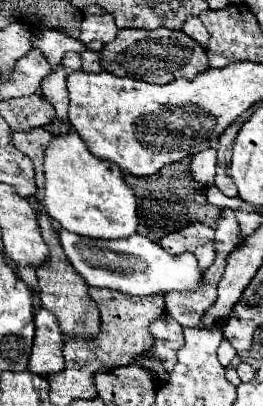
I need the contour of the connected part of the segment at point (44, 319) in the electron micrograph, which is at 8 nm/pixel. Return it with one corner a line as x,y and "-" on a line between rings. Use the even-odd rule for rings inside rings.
41,308
35,314
35,342
29,358
29,370
41,376
49,376
63,368
63,334
57,318

